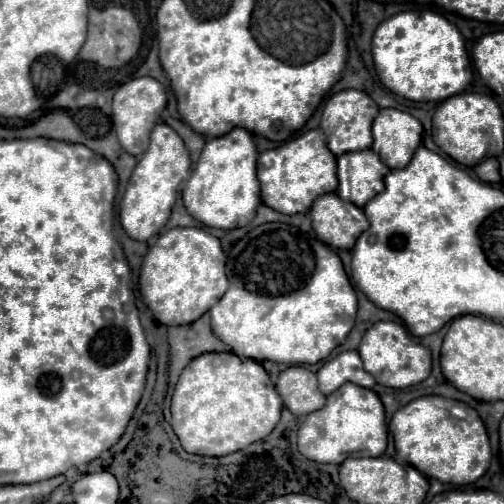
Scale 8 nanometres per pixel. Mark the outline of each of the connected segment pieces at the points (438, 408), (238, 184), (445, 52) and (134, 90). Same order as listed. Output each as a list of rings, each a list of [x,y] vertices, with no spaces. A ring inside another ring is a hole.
[[[429,395],[429,397],[419,397],[411,403],[407,403],[405,407],[401,407],[393,419],[388,424],[388,438],[385,455],[391,457],[401,465],[413,465],[415,469],[419,469],[425,477],[433,477],[439,479],[443,483],[453,483],[453,485],[467,485],[477,481],[489,467],[491,461],[491,445],[489,445],[489,437],[485,431],[483,421],[479,419],[477,411],[471,409],[469,405],[461,403],[461,401],[453,401],[453,399],[445,399],[445,397],[437,397],[437,395]],[[455,407],[465,409],[467,417],[457,417],[453,413]]]
[[[235,127],[223,137],[209,139],[197,167],[193,169],[185,189],[183,189],[183,205],[191,217],[201,221],[207,227],[217,229],[237,229],[245,227],[253,217],[261,203],[259,181],[255,175],[257,149],[253,143],[253,135],[247,129]]]
[[[403,11],[385,19],[373,33],[373,59],[381,83],[393,93],[411,101],[443,101],[455,93],[463,93],[473,77],[471,61],[459,29],[435,11]]]
[[[137,77],[125,85],[121,85],[113,97],[113,125],[117,129],[119,143],[123,149],[135,157],[141,157],[147,151],[147,141],[151,135],[151,123],[153,127],[159,123],[161,113],[167,105],[165,89],[163,85],[153,77]]]

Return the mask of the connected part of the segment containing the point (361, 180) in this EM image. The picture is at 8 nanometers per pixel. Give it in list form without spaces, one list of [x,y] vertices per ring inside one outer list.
[[[373,149],[345,153],[337,158],[337,195],[343,197],[343,201],[363,207],[385,189],[383,179],[389,171]]]

